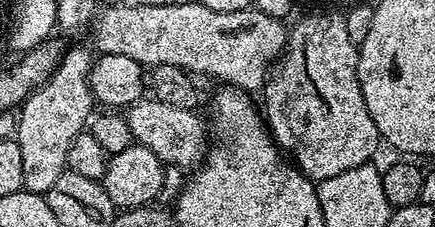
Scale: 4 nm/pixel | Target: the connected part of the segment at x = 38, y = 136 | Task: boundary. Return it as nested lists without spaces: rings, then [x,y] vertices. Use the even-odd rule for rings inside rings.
[[[74,46],[67,54],[65,51],[59,57],[58,66],[50,79],[26,97],[17,115],[16,141],[20,144],[24,167],[22,184],[34,194],[45,196],[62,179],[68,169],[68,148],[72,146],[72,140],[76,140],[76,136],[87,129],[95,109],[94,94],[90,90],[92,54],[87,50],[82,46]]]

